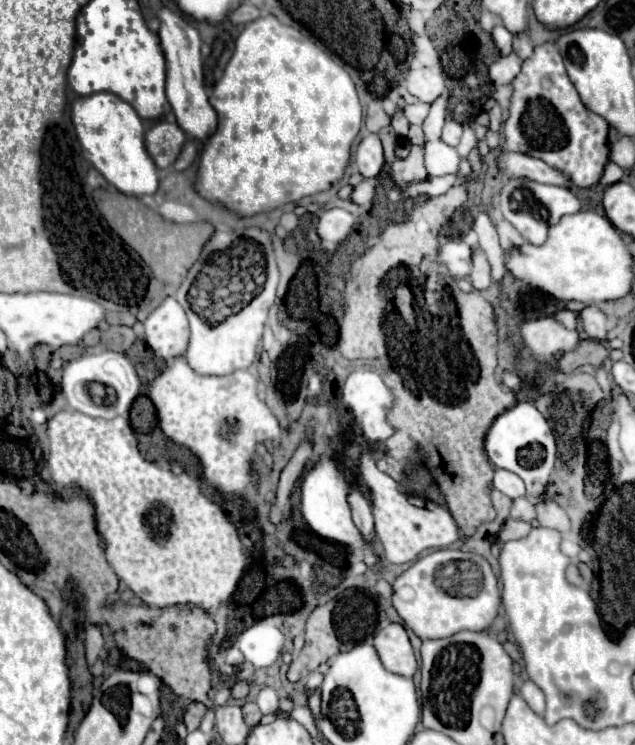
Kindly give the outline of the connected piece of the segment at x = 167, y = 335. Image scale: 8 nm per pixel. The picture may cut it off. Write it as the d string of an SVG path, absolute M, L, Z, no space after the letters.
M166 298L144 322L146 342L158 358L174 358L186 352L188 346L188 318L176 298Z

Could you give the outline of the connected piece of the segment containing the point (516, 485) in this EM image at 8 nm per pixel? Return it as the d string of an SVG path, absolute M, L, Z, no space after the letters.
M496 470L492 484L494 484L496 490L500 490L502 494L506 494L510 498L524 496L524 482L516 474L512 474L508 470Z

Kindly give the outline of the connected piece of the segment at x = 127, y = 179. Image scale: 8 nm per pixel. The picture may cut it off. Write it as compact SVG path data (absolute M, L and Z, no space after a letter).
M110 92L76 98L72 104L72 124L84 158L106 178L108 184L128 196L156 194L160 184L158 168L144 146L144 124L128 102Z

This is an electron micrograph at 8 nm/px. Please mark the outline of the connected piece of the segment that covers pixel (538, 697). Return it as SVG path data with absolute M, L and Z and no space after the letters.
M526 680L526 682L522 684L520 696L530 704L530 708L532 708L534 712L538 712L538 714L544 712L544 706L546 706L546 702L544 702L544 692L542 692L532 680Z

